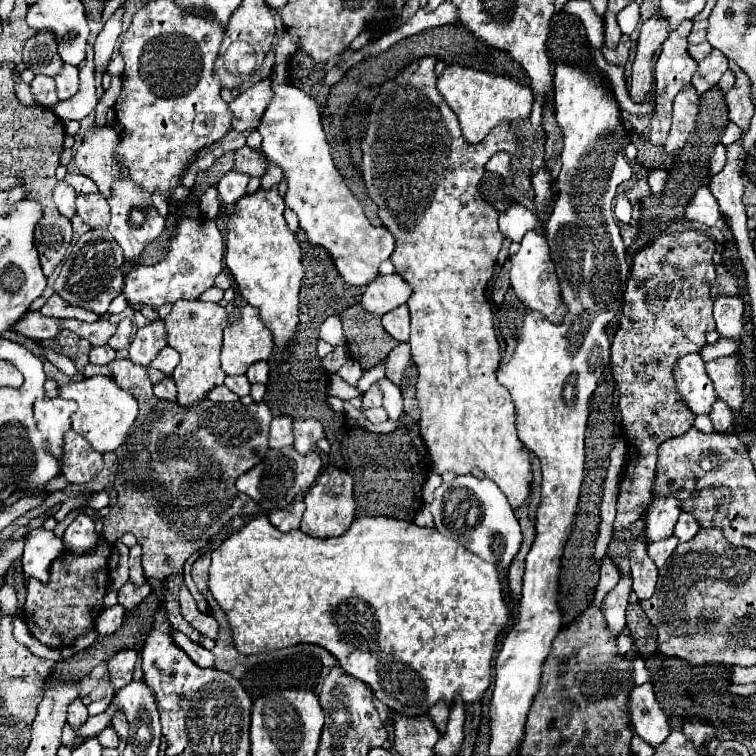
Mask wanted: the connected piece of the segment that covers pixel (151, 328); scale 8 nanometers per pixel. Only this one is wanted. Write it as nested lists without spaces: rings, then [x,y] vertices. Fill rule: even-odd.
[[[152,321],[150,325],[136,331],[136,337],[130,343],[130,361],[134,365],[150,367],[158,351],[166,345],[166,331],[162,321]]]

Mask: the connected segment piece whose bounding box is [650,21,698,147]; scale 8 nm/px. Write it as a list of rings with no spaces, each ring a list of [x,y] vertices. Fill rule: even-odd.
[[[682,21],[678,25],[678,29],[674,29],[668,39],[662,43],[662,49],[660,49],[660,55],[656,59],[656,65],[654,65],[654,77],[656,77],[656,89],[654,89],[654,99],[656,99],[656,113],[650,121],[650,139],[652,139],[652,145],[658,145],[662,147],[668,139],[668,133],[670,133],[670,125],[672,125],[672,101],[674,97],[678,95],[680,89],[684,89],[686,85],[690,85],[690,79],[692,75],[696,73],[698,69],[698,63],[690,57],[688,53],[688,35],[692,31],[692,23],[690,21]]]

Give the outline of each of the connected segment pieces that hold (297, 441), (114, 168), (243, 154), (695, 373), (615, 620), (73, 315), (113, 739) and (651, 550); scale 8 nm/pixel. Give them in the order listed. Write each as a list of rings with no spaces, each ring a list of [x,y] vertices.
[[[294,419],[292,421],[292,429],[294,429],[294,447],[306,455],[306,451],[316,449],[318,439],[324,437],[322,425],[320,421],[302,421],[302,419]]]
[[[110,125],[102,129],[92,127],[76,153],[76,167],[98,185],[98,191],[106,199],[110,197],[114,179],[128,179],[126,167],[116,163],[112,157],[114,147],[118,147],[118,133]]]
[[[240,147],[238,151],[234,151],[234,169],[246,175],[262,177],[266,173],[266,161],[258,151],[250,147]]]
[[[686,355],[674,367],[674,381],[678,383],[678,393],[690,411],[708,415],[716,397],[712,379],[706,375],[706,367],[700,355]]]
[[[620,575],[618,585],[606,595],[602,603],[602,613],[608,621],[608,631],[614,635],[620,635],[626,627],[626,605],[630,593],[632,593],[632,577]]]
[[[52,295],[48,299],[48,303],[40,309],[42,315],[46,317],[56,317],[56,319],[80,319],[80,321],[98,321],[100,315],[88,311],[88,309],[82,309],[82,307],[74,307],[74,305],[68,305],[66,299],[62,299],[60,295]]]
[[[108,725],[100,735],[98,735],[98,741],[100,741],[100,745],[102,747],[118,747],[118,735],[116,735],[116,731],[114,731],[114,727],[112,725]]]
[[[672,535],[670,539],[664,539],[664,541],[658,541],[658,543],[650,543],[648,545],[648,555],[650,559],[656,563],[656,567],[662,567],[666,563],[666,559],[672,555],[672,551],[676,549],[680,541]]]

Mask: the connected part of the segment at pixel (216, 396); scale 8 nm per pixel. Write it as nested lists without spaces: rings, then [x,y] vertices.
[[[222,385],[222,387],[214,387],[214,391],[210,391],[208,399],[216,401],[216,403],[222,403],[222,401],[238,401],[240,397],[234,395],[226,385]]]

